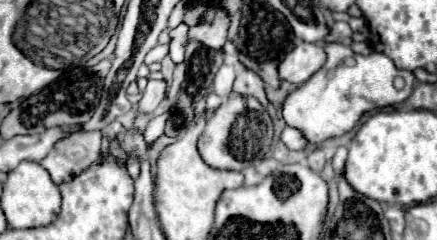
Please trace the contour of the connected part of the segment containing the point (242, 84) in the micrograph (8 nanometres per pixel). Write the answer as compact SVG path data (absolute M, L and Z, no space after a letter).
M242 70L242 72L236 76L234 92L236 92L236 94L242 94L242 96L254 96L254 98L256 98L258 102L262 102L264 106L268 104L266 94L264 94L264 82L262 82L252 70Z

